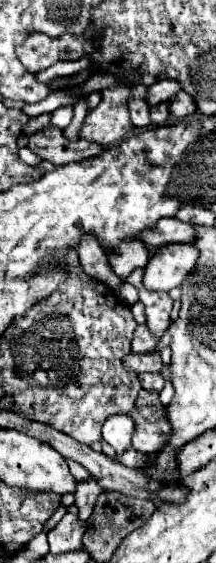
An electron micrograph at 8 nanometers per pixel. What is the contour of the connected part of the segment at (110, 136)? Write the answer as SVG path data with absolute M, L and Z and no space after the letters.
M117 83L101 91L101 103L91 109L81 127L81 137L103 147L115 147L133 129L129 117L129 85Z

